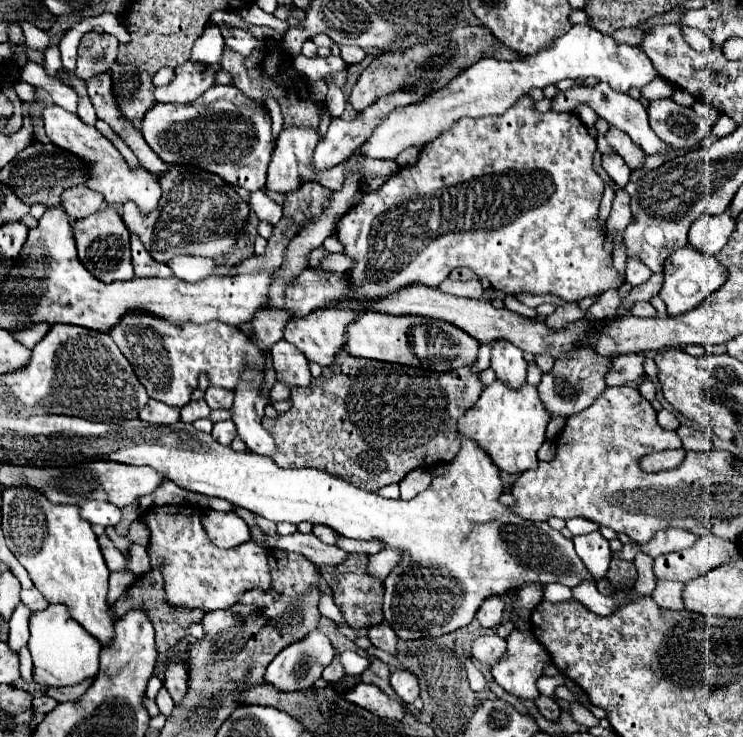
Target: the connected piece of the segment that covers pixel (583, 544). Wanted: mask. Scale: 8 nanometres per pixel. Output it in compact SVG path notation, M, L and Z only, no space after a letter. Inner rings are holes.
M595 531L595 533L587 533L587 535L577 535L573 539L573 543L575 543L577 555L589 567L595 581L603 579L609 569L609 561L611 561L609 541L599 531Z

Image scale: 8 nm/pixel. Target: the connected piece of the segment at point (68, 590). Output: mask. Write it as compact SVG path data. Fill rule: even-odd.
M27 487L9 489L3 493L3 535L11 553L19 559L19 563L27 569L31 581L41 591L41 595L49 603L63 603L69 607L69 615L89 631L103 647L109 647L115 633L115 617L107 603L107 579L109 569L105 565L103 553L99 551L97 535L91 529L91 523L79 517L77 505L53 505L39 491L29 491Z

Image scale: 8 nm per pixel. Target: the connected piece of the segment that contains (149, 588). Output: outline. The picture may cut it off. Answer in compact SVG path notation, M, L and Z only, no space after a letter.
M157 567L157 569L151 569L151 571L145 573L145 575L141 575L141 577L133 583L133 587L131 587L117 603L121 603L121 615L125 615L125 611L129 611L129 609L133 609L133 607L143 607L143 609L149 613L149 619L151 619L151 623L153 623L153 627L155 627L155 631L157 631L157 651L159 651L161 655L165 655L165 657L169 657L171 653L175 653L177 657L185 657L185 651L175 651L175 645L177 645L177 641L179 641L181 637L189 635L189 633L187 633L187 627L189 627L191 623L199 623L199 621L203 619L203 615L205 615L203 609L185 609L185 607L169 605L167 595L165 595L163 575L161 575L159 567Z

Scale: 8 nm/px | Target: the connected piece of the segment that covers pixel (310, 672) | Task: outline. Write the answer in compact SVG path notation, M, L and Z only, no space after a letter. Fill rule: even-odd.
M319 629L311 631L307 635L307 639L303 641L297 641L289 647L285 647L267 667L267 673L265 673L265 683L273 685L275 689L279 691L303 691L303 689L309 689L323 673L323 669L331 663L331 659L335 657L335 649L331 645L331 641L327 639L327 635L323 635Z

